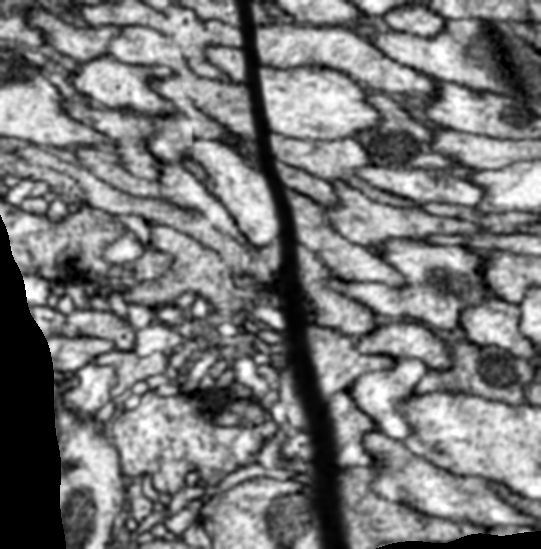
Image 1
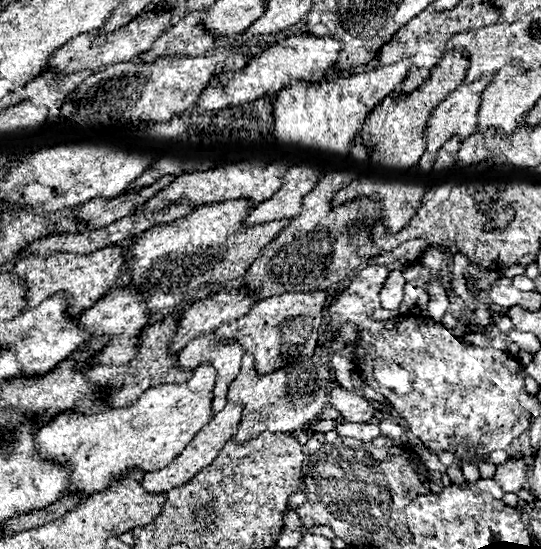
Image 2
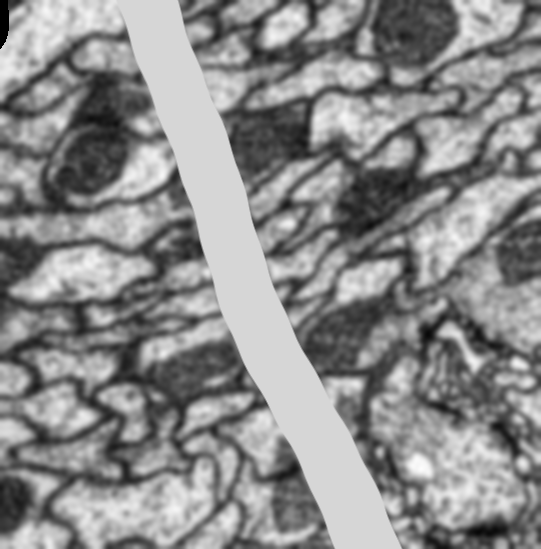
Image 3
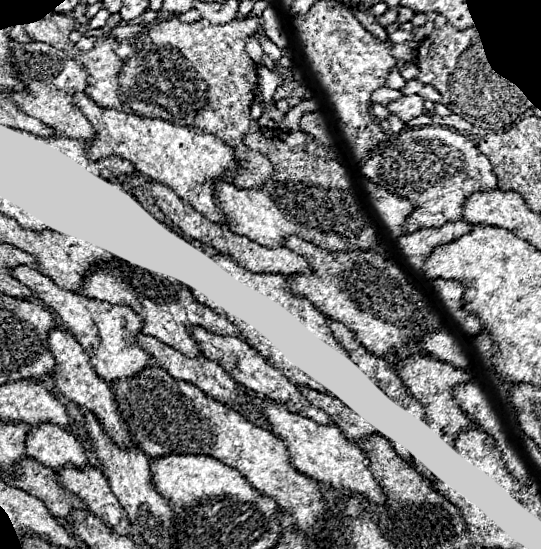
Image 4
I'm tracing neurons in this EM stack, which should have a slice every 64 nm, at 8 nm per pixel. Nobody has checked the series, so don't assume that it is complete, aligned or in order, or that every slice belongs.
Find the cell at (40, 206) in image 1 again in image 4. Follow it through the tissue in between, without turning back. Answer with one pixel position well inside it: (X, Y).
(134, 6)

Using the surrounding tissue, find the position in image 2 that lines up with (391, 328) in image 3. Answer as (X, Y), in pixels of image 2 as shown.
(361, 244)

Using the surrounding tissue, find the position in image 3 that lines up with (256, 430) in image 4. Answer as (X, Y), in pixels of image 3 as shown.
(158, 234)

